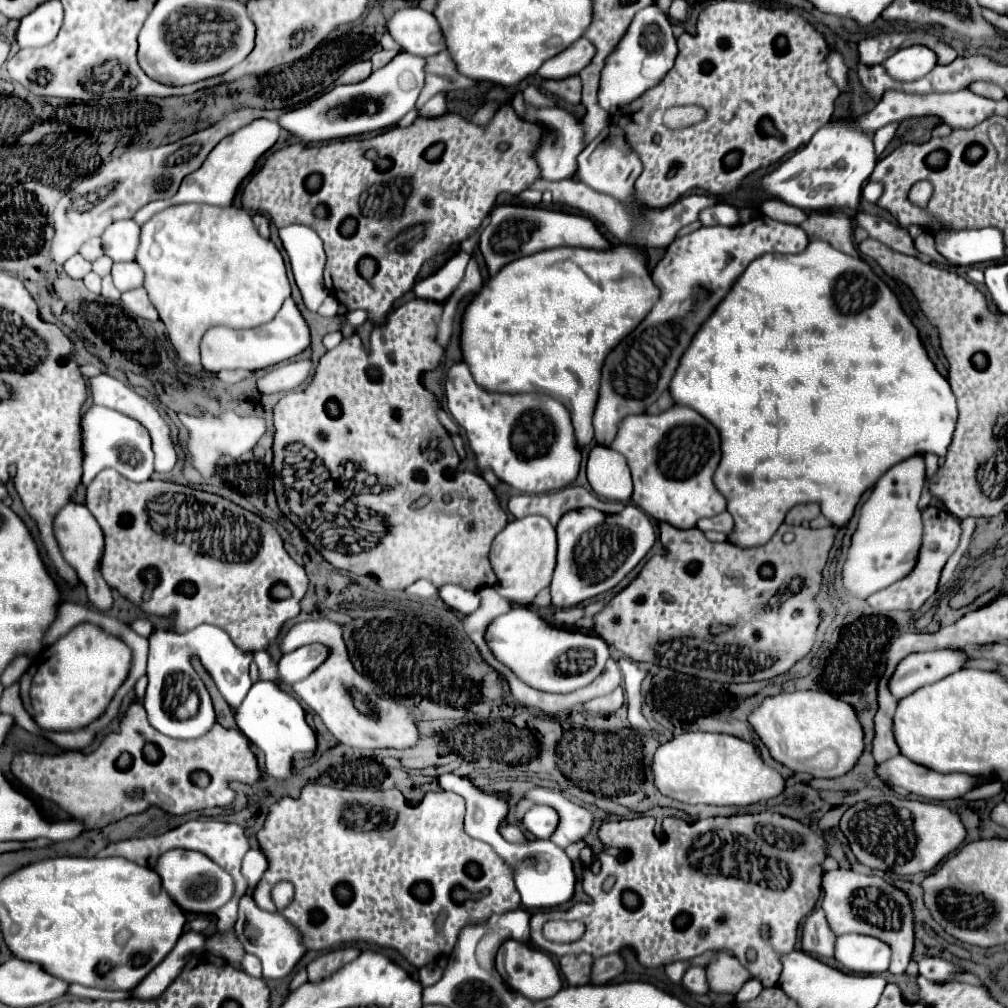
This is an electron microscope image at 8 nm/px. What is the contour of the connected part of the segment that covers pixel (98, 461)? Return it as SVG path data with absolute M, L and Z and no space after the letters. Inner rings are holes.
M92 405L80 419L82 429L82 483L88 485L102 469L116 469L130 481L146 481L154 473L154 453L150 449L148 431L132 417L114 409Z

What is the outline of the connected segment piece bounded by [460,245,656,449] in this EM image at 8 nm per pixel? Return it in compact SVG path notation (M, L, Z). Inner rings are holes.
M620 245L620 247L612 247L608 251L572 249L572 247L538 251L534 255L526 255L526 257L520 257L520 259L504 265L494 277L488 279L488 283L482 285L482 289L466 305L466 309L462 313L462 331L460 331L462 361L468 363L474 381L490 393L510 393L510 395L514 395L514 393L534 393L536 391L536 393L544 393L544 395L550 395L550 397L562 401L562 405L570 411L572 425L576 429L576 441L578 441L578 447L582 449L586 445L590 445L592 439L594 439L592 411L594 411L598 385L600 385L600 363L604 363L604 355L608 355L608 351L612 351L612 347L620 339L624 339L624 335L628 335L628 331L632 331L632 327L636 327L636 323L640 323L640 319L644 319L644 315L648 315L654 301L656 301L656 287L654 287L650 273L646 269L644 255L634 245L632 247Z

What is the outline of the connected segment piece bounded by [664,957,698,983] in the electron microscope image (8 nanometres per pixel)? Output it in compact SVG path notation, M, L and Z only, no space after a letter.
M694 957L694 959L688 961L688 963L672 963L672 965L665 966L664 970L672 983L680 983L684 971L686 971L690 965L698 965L698 957Z

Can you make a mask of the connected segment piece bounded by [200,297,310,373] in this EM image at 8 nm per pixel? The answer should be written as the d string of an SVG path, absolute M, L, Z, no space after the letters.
M289 297L278 311L278 315L266 325L254 329L230 329L224 325L210 327L200 341L200 353L202 353L202 367L210 373L218 373L224 369L256 371L286 361L288 357L302 353L308 345L310 345L308 325L304 323L295 302Z

